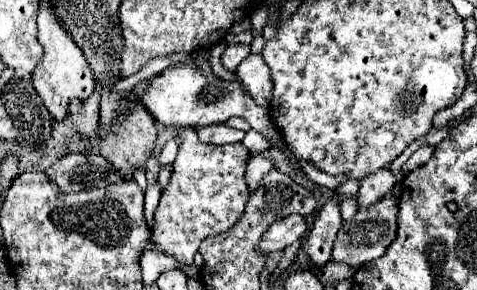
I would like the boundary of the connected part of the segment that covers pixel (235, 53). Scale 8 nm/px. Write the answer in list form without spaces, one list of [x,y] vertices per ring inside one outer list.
[[[229,44],[221,56],[221,64],[227,68],[227,70],[235,70],[239,66],[239,62],[243,58],[247,58],[249,54],[249,46],[247,44]]]

